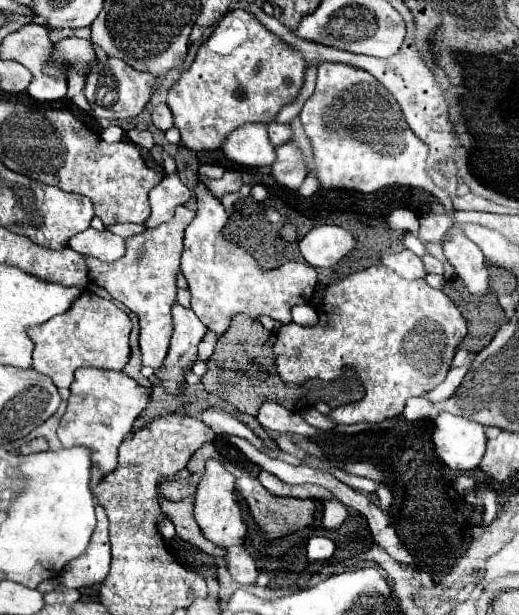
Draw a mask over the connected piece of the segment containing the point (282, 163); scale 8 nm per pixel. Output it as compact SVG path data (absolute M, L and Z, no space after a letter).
M285 143L277 147L277 159L271 165L271 177L287 187L287 189L297 189L303 179L305 179L307 167L301 157L301 151L295 147L295 143Z

